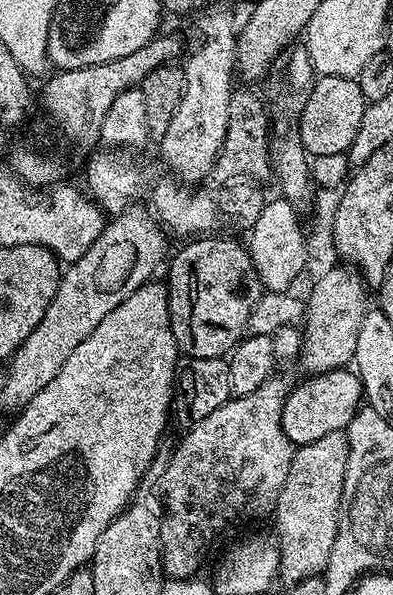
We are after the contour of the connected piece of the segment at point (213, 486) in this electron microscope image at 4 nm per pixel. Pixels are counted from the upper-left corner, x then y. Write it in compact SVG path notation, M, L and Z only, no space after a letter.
M273 376L267 382L262 384L262 388L258 388L249 394L241 394L229 398L226 404L222 404L222 408L218 408L214 412L210 412L210 416L206 416L206 420L202 420L194 427L187 431L188 434L176 446L176 451L172 454L172 459L168 462L168 467L164 470L164 510L162 509L162 517L160 520L160 553L164 563L165 575L175 578L194 578L201 573L200 565L204 562L204 557L208 554L208 549L223 536L227 530L232 530L235 526L244 526L247 522L256 522L259 518L264 518L273 513L278 504L278 496L282 492L282 484L286 484L286 475L290 472L290 464L292 463L292 455L294 447L292 441L286 436L286 432L282 432L282 408L284 401L288 398L289 387L284 386L284 382L279 376Z

